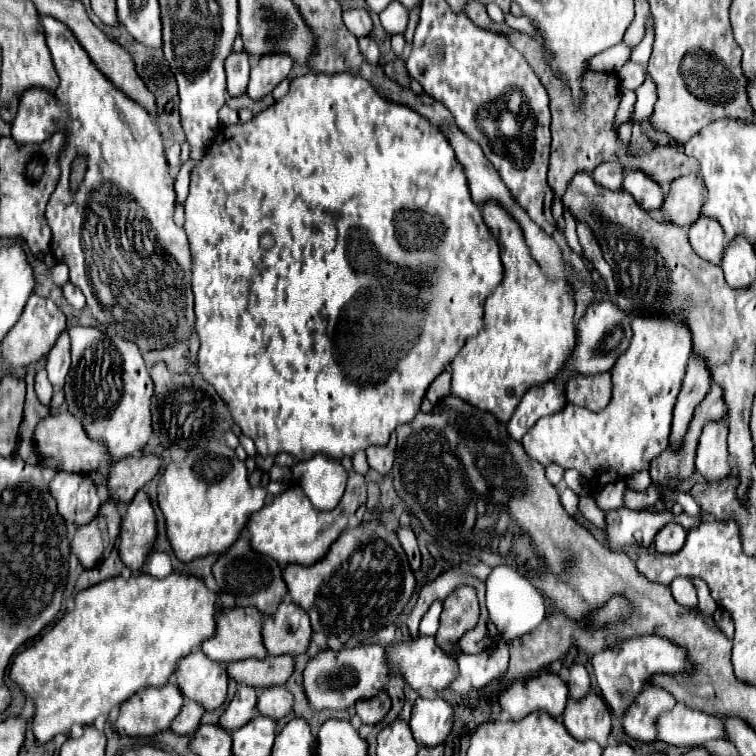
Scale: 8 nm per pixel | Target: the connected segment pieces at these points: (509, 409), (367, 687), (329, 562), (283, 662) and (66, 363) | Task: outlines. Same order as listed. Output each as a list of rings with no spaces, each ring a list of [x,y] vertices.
[[[488,204],[484,222],[500,244],[504,280],[492,292],[484,308],[484,328],[466,340],[458,356],[450,362],[452,394],[480,410],[492,412],[500,422],[508,422],[530,386],[552,380],[574,348],[574,302],[566,284],[548,280],[524,242],[522,230],[504,208]]]
[[[356,646],[342,650],[324,650],[312,658],[304,670],[304,690],[314,710],[346,710],[358,700],[366,700],[384,688],[386,652],[382,646]]]
[[[378,520],[344,530],[340,538],[330,546],[330,552],[312,566],[288,564],[284,568],[284,582],[292,594],[292,600],[310,614],[314,632],[326,634],[328,638],[336,638],[344,646],[362,644],[376,636],[382,628],[392,624],[400,616],[416,588],[414,572],[408,564],[408,558],[400,546],[396,532],[384,528]]]
[[[266,656],[262,660],[248,658],[226,666],[228,676],[248,686],[284,686],[294,672],[294,656]]]
[[[66,332],[58,338],[54,348],[48,352],[48,380],[52,382],[54,388],[62,388],[70,370],[70,338]]]

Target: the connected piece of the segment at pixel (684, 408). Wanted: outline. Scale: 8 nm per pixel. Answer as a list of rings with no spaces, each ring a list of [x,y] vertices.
[[[690,358],[688,368],[686,368],[686,376],[682,382],[682,390],[680,390],[676,406],[674,406],[670,448],[678,448],[678,444],[682,444],[682,436],[686,436],[686,428],[692,420],[694,408],[704,400],[708,388],[710,388],[708,368],[700,360]]]

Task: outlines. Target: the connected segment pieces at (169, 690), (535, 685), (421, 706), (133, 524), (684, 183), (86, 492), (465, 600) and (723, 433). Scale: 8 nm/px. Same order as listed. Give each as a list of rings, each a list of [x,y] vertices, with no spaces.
[[[168,682],[162,688],[146,688],[122,704],[114,728],[128,736],[154,736],[170,730],[174,716],[184,704],[178,684]]]
[[[540,672],[524,682],[514,682],[500,694],[500,706],[512,716],[512,720],[522,720],[534,710],[546,710],[550,716],[560,720],[566,702],[566,682],[558,674],[550,672]]]
[[[418,698],[412,708],[410,728],[420,744],[442,744],[452,730],[452,706],[442,698]]]
[[[144,490],[136,492],[134,500],[126,508],[126,514],[122,516],[122,530],[120,530],[122,562],[132,570],[142,568],[146,556],[150,554],[156,542],[156,534],[158,522],[150,496]]]
[[[690,174],[676,178],[670,184],[670,190],[666,194],[666,200],[662,204],[662,216],[664,222],[676,224],[676,226],[690,226],[700,216],[700,208],[704,204],[704,180]]]
[[[58,470],[50,482],[50,492],[58,502],[58,512],[76,526],[94,520],[102,504],[94,480],[80,472]]]
[[[462,586],[450,598],[444,600],[444,610],[440,616],[440,628],[436,634],[438,644],[452,652],[452,644],[460,640],[464,632],[468,632],[478,622],[478,598],[472,586]]]
[[[722,420],[708,422],[702,430],[702,436],[698,442],[698,452],[696,452],[696,470],[710,484],[732,476],[726,438],[728,438],[728,426]]]

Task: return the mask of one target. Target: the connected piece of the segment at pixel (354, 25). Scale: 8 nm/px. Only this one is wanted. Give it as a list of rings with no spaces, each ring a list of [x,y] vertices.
[[[356,8],[356,10],[344,12],[344,24],[358,38],[360,36],[368,36],[372,32],[372,18],[370,18],[368,10],[364,10],[364,8]]]

